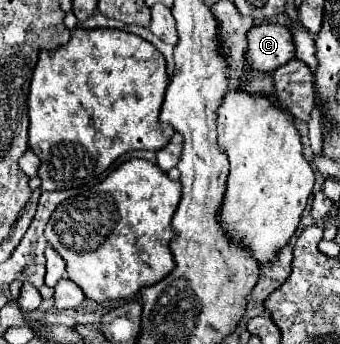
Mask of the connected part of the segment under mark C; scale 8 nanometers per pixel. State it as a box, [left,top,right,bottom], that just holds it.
[243,23,295,73]

